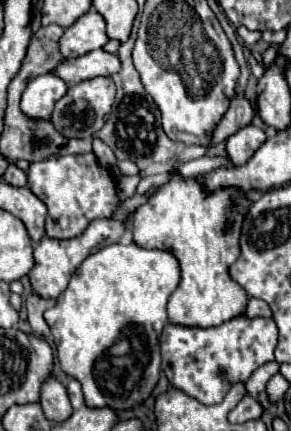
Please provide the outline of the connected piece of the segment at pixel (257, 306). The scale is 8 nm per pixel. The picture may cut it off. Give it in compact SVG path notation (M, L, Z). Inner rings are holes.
M249 298L249 304L247 304L245 314L249 318L255 318L255 316L267 316L267 318L271 318L273 316L269 304L265 304L265 300L257 300L257 298Z

